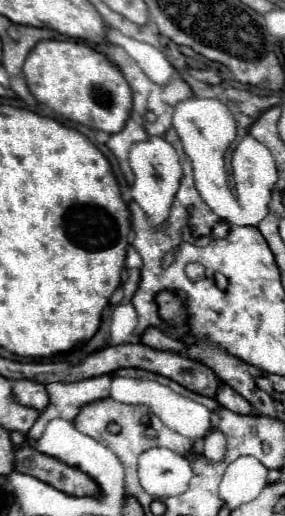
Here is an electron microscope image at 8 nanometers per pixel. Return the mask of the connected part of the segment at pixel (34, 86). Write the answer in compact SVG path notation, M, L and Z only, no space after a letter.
M44 40L34 46L24 62L24 78L32 96L52 108L62 118L116 134L124 128L132 112L132 92L124 76L104 54L74 40Z

